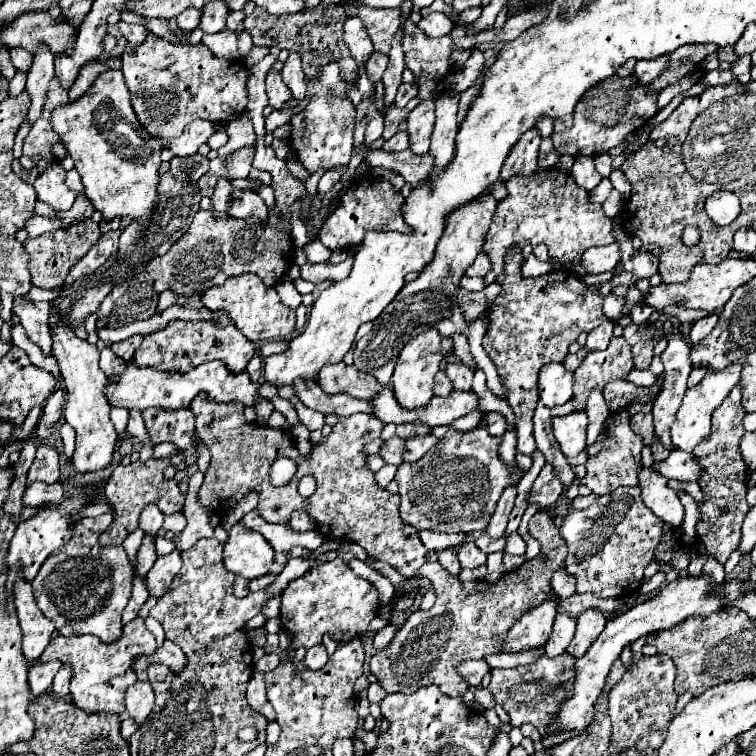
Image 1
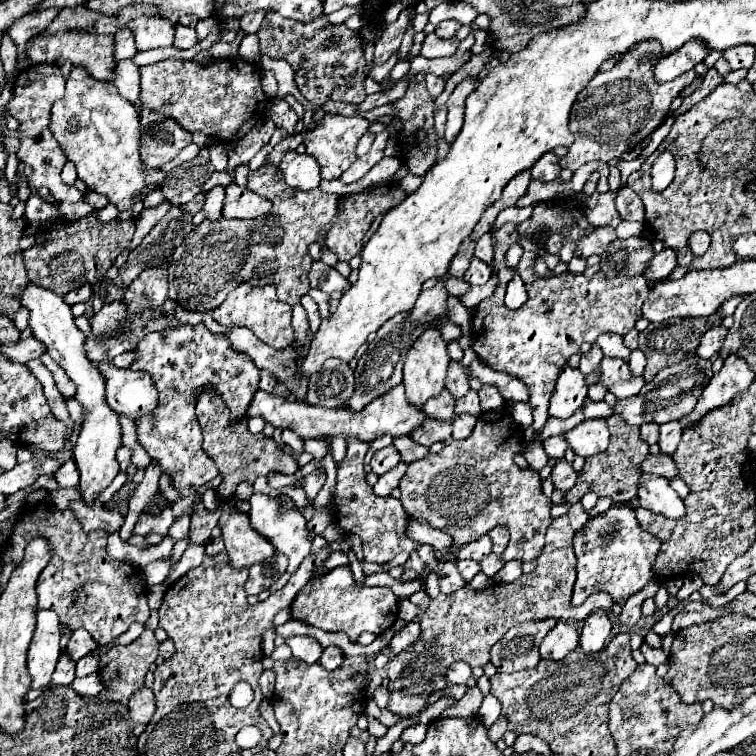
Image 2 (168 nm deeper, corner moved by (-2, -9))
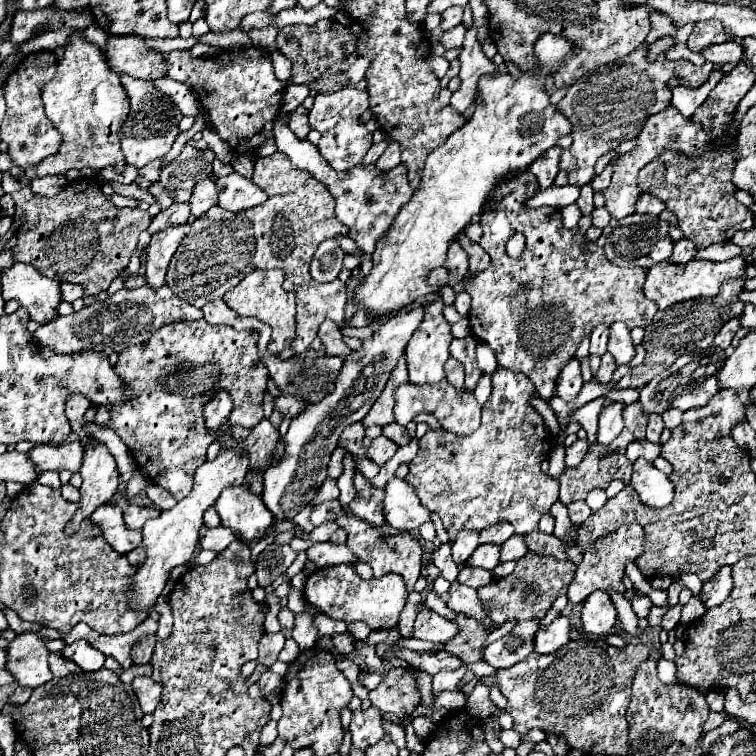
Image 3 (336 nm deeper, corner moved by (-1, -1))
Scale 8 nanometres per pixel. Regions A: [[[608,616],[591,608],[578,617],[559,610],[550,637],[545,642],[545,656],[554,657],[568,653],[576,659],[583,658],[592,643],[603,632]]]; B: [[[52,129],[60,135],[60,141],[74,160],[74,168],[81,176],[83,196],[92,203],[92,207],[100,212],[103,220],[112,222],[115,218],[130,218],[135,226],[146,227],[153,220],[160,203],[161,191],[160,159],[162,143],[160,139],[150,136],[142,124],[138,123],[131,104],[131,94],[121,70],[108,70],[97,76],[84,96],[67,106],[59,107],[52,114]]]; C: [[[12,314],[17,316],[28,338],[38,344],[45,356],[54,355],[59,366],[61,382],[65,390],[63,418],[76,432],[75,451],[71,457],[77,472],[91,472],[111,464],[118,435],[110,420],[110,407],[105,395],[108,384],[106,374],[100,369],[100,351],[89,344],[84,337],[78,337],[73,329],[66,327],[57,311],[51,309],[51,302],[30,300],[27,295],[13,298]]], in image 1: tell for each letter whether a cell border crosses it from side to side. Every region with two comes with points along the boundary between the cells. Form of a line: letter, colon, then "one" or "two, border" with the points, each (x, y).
A: two, border (577, 617), (575, 631), (565, 648), (566, 652)
B: one
C: two, border (52, 310), (47, 322), (52, 341), (51, 354)

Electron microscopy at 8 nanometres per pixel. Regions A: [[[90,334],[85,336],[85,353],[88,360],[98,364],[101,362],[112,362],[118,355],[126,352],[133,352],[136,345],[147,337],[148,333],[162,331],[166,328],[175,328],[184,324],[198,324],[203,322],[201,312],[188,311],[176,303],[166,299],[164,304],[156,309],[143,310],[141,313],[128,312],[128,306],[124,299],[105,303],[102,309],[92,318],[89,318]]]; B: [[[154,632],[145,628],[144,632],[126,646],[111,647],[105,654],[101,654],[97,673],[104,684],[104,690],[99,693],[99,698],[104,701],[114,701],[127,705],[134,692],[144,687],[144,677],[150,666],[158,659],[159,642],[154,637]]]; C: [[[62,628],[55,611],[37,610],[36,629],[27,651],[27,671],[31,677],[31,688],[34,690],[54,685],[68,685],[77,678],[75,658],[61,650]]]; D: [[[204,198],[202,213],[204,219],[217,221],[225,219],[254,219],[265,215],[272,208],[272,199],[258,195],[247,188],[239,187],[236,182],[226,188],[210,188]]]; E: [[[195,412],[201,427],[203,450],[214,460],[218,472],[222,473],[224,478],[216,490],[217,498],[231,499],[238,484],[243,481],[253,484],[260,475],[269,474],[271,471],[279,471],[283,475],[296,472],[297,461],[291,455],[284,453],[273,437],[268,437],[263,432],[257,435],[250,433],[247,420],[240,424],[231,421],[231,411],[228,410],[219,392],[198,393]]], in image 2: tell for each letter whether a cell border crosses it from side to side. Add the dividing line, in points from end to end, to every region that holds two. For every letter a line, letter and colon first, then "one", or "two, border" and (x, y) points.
A: one
B: one
C: two, border (63, 651), (51, 674), (52, 683)
D: two, border (225, 188), (221, 211), (223, 217)
E: one

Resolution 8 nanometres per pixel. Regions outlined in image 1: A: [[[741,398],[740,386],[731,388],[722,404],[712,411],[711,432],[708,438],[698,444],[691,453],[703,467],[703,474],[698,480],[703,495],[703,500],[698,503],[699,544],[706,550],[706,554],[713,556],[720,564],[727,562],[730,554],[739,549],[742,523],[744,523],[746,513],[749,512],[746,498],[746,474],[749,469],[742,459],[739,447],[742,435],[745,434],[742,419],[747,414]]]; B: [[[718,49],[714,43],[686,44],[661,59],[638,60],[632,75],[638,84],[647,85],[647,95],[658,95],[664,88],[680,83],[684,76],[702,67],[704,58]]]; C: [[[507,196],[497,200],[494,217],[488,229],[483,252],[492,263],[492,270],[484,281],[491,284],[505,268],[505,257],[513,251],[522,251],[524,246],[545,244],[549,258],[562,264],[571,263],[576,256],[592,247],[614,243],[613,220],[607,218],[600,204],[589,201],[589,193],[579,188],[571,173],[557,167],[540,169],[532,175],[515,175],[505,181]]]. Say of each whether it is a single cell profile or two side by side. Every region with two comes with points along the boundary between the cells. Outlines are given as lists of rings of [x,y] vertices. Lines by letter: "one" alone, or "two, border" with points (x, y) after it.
A: one
B: two, border (669, 55), (665, 65), (647, 85)
C: one

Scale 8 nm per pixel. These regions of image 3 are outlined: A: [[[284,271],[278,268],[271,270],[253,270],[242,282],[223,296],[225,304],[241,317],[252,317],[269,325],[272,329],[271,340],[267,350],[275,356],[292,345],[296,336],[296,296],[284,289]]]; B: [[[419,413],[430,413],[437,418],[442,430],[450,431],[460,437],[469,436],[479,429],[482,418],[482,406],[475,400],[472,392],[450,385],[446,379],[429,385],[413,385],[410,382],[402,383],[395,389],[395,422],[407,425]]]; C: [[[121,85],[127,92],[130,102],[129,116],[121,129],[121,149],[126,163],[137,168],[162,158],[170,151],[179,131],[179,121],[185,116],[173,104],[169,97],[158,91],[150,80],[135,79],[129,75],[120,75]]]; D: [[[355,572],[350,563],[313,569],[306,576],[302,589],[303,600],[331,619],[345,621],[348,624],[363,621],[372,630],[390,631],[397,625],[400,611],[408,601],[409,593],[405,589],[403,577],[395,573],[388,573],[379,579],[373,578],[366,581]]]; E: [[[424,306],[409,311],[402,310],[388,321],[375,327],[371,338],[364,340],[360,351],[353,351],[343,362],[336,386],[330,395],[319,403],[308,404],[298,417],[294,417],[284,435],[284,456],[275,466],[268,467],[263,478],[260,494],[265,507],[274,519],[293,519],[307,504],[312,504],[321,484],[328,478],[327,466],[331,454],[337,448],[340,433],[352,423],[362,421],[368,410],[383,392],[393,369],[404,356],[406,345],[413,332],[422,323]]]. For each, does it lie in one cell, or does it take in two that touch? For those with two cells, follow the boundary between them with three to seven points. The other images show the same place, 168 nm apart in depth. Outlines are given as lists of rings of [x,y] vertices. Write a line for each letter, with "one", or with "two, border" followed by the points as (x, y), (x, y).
A: one
B: one
C: one
D: one
E: one

